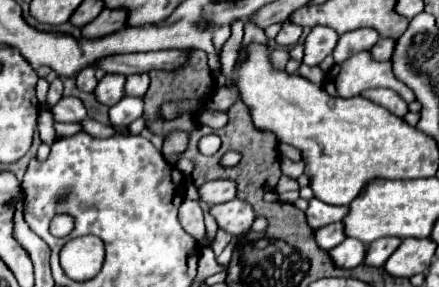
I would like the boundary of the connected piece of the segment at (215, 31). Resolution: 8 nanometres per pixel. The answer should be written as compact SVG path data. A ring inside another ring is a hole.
M208 24L208 30L212 32L212 44L216 48L216 54L220 54L224 42L230 38L230 26L212 26L212 24Z

